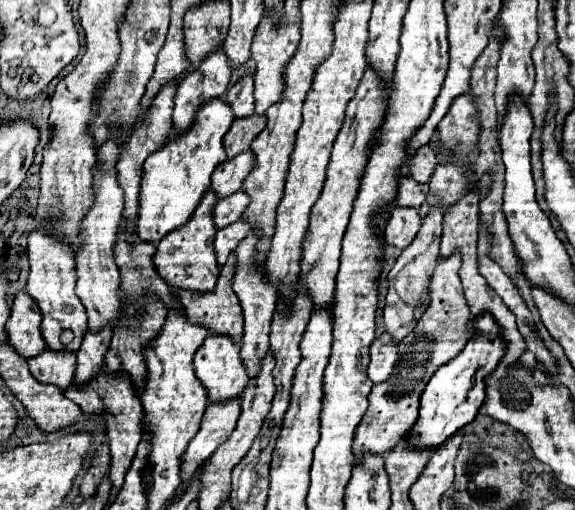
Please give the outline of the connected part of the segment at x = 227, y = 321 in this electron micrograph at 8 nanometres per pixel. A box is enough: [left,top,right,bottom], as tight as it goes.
[178,253,244,341]

